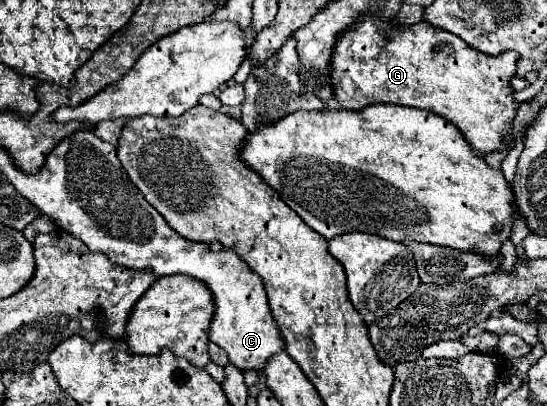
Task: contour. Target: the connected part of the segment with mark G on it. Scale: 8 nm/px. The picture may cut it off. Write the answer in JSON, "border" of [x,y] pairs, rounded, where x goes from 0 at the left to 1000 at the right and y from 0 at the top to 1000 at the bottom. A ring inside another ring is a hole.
{"border":[[[664,39],[664,49],[649,59],[649,69],[627,79],[627,89],[620,89],[616,99],[605,148],[605,187],[612,217],[609,227],[612,246],[631,271],[664,271],[678,256],[726,256],[803,281],[846,325],[865,369],[887,384],[894,374],[927,369],[931,355],[923,340],[934,340],[934,360],[941,360],[938,296],[945,286],[949,256],[938,246],[941,227],[934,217],[934,192],[945,182],[945,148],[949,138],[934,123],[912,138],[883,133],[861,118],[839,89],[821,84],[806,69],[792,69],[781,54],[766,54],[751,69],[733,69],[718,54],[693,54],[682,39]]]}

